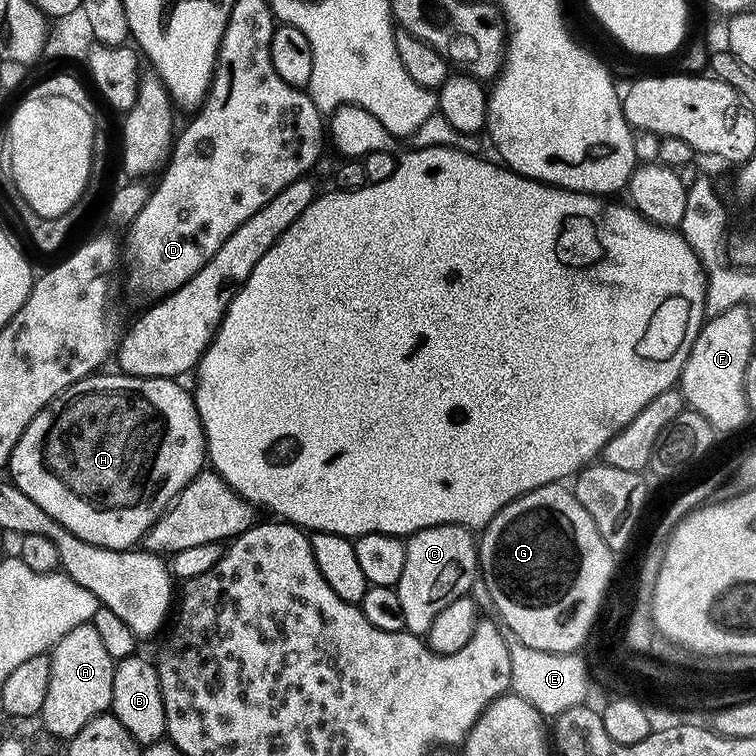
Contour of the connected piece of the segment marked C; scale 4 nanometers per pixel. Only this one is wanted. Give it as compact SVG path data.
M463 524L430 526L407 537L406 566L395 587L405 629L415 636L427 637L430 626L434 626L434 618L438 618L450 602L469 595L475 580L477 583L478 540Z

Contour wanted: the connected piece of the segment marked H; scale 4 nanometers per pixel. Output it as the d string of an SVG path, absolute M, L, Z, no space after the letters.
M93 374L86 377L85 380L74 382L66 390L62 390L62 394L55 396L33 418L30 426L26 426L22 438L18 438L18 446L14 446L14 450L10 454L6 472L12 483L18 486L18 490L22 490L22 494L26 494L26 498L38 502L38 506L42 506L42 510L46 510L46 514L50 514L50 518L62 522L62 526L66 526L66 530L70 530L78 538L82 538L94 546L128 550L143 541L144 535L150 530L152 523L164 513L165 508L176 499L176 495L205 467L204 428L200 424L200 416L196 412L193 393L189 389L187 392L179 384L181 383L179 379L128 376L125 374L100 375L104 374Z

